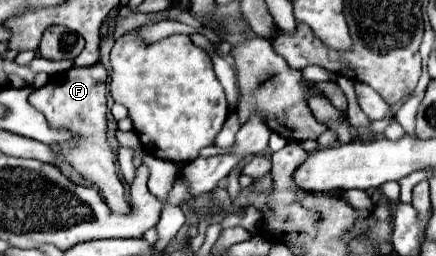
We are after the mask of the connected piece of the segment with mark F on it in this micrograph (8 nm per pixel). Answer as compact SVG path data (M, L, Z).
M100 63L92 67L72 67L64 73L52 75L44 87L30 93L28 101L48 119L52 127L66 127L78 135L76 141L62 147L62 155L84 179L98 185L106 205L116 215L126 215L130 211L130 205L124 197L124 185L118 179L112 161L114 153L106 141L106 75L108 73L104 65Z

